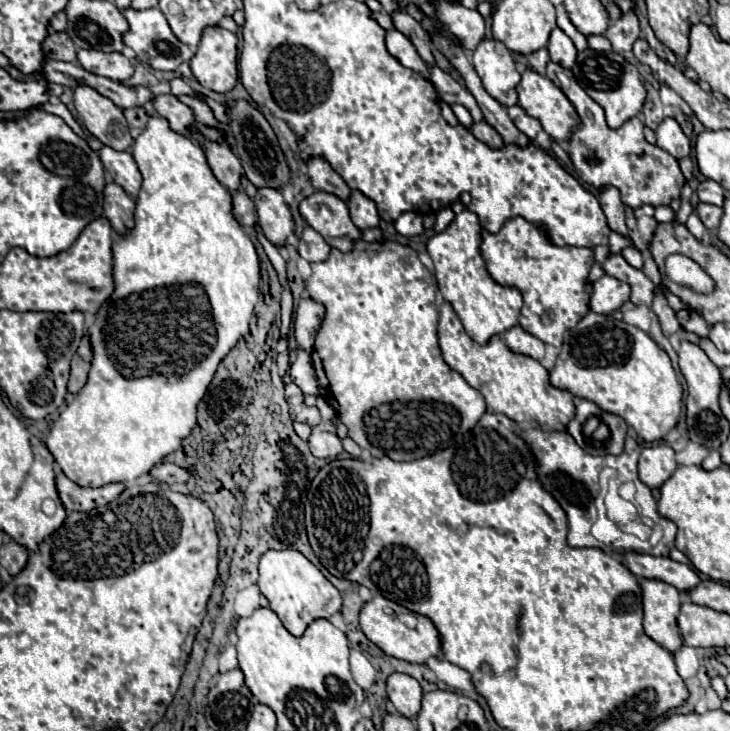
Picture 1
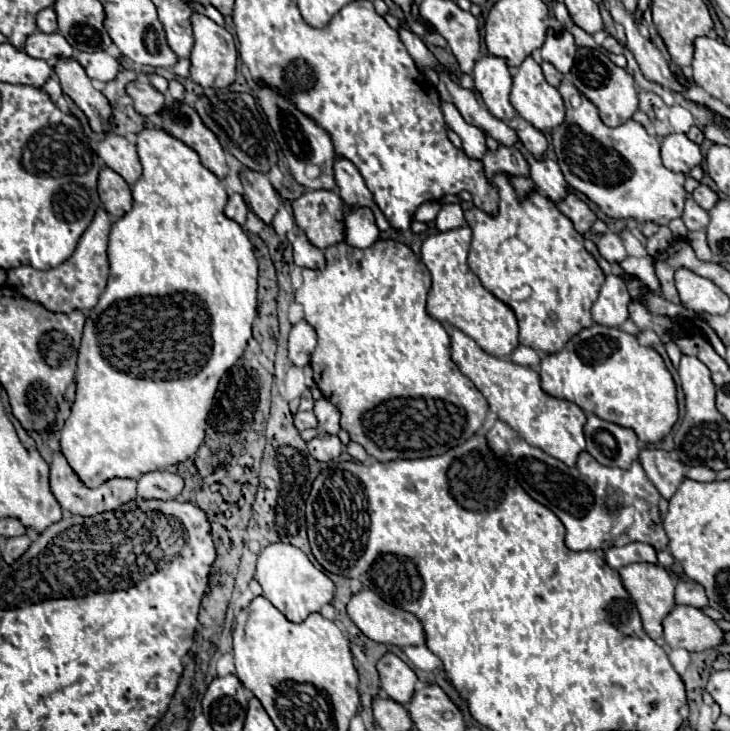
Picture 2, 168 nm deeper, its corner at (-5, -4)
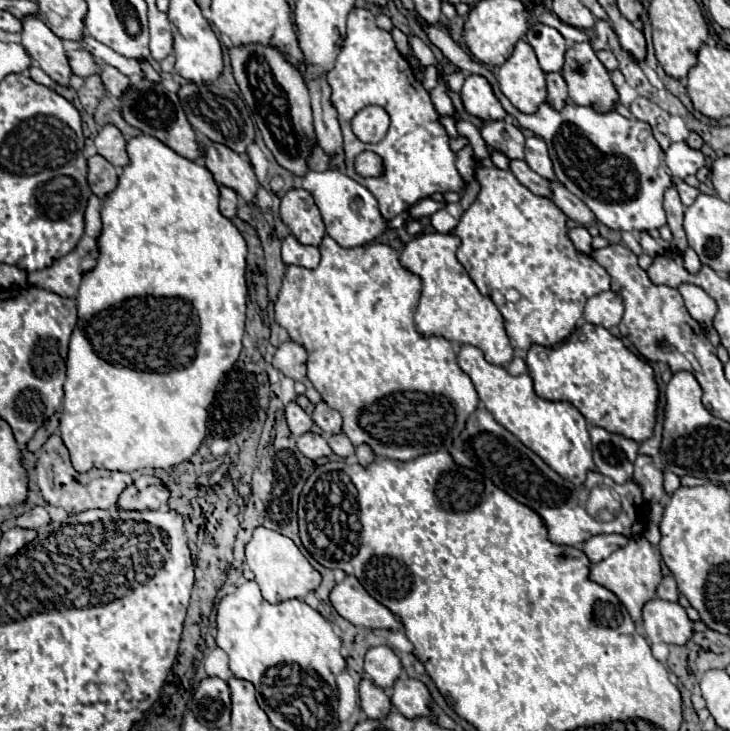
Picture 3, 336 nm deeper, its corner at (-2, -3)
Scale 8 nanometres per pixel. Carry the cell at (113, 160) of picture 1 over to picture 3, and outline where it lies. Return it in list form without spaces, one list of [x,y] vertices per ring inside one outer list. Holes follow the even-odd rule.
[[[104,125],[94,145],[98,149],[98,155],[108,159],[114,167],[126,167],[126,161],[130,161],[130,157],[126,157],[126,141],[114,125]]]

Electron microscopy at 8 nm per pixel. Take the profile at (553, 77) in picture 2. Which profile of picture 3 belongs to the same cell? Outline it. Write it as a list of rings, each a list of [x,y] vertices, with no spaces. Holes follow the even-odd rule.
[[[546,73],[546,85],[548,85],[548,103],[552,103],[556,109],[562,109],[568,101],[568,89],[562,73]]]

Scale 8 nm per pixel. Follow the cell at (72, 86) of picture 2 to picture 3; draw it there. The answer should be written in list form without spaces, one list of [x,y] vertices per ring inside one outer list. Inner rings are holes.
[[[26,17],[22,25],[22,45],[32,61],[58,85],[70,87],[70,77],[74,77],[74,73],[66,61],[62,39],[58,39],[38,17]]]

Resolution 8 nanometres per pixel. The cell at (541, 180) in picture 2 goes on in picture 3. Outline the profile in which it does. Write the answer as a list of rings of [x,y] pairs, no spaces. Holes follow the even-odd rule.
[[[550,181],[550,189],[552,189],[550,199],[552,199],[570,219],[582,223],[584,227],[596,223],[594,213],[592,213],[574,193],[570,193],[560,181]]]

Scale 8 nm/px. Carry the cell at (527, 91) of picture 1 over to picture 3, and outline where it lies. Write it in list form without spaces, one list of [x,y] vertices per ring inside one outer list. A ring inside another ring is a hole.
[[[518,41],[512,57],[500,67],[500,91],[522,113],[536,113],[538,105],[546,101],[546,81],[534,49],[526,41]]]

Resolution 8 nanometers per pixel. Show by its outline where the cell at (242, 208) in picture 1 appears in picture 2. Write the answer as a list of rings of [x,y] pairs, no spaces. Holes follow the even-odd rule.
[[[231,194],[229,200],[227,200],[227,216],[231,220],[235,220],[237,224],[243,224],[245,222],[245,216],[247,216],[247,204],[243,200],[241,194]]]

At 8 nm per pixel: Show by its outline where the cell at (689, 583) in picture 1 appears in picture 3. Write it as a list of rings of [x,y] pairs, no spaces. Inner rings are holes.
[[[616,533],[614,535],[596,535],[584,543],[584,553],[588,555],[592,563],[598,563],[610,557],[614,549],[620,549],[626,545],[628,545],[628,539],[624,535],[616,535]]]

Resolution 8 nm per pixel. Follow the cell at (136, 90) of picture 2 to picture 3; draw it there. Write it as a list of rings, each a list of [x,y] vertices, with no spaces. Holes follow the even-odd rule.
[[[106,65],[106,67],[100,71],[100,77],[102,77],[102,81],[104,81],[106,91],[108,91],[110,95],[114,95],[114,97],[122,97],[122,93],[124,93],[126,89],[130,89],[130,85],[132,85],[132,81],[130,81],[126,75],[122,75],[118,69],[114,69],[114,67],[110,67],[110,65]]]

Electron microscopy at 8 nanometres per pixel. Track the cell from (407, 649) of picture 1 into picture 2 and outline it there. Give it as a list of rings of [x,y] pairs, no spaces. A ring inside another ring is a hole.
[[[359,590],[357,594],[351,596],[351,600],[347,602],[347,614],[349,618],[355,622],[355,626],[371,640],[381,642],[381,644],[395,644],[395,646],[419,646],[425,644],[425,632],[421,622],[411,614],[405,612],[397,606],[387,604],[385,600],[381,600],[373,590]]]

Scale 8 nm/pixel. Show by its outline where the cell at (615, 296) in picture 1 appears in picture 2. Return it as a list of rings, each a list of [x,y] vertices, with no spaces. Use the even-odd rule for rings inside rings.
[[[609,274],[599,292],[597,302],[591,306],[593,320],[603,326],[623,324],[629,318],[629,312],[627,312],[629,298],[631,294],[627,290],[627,284],[619,276]]]

